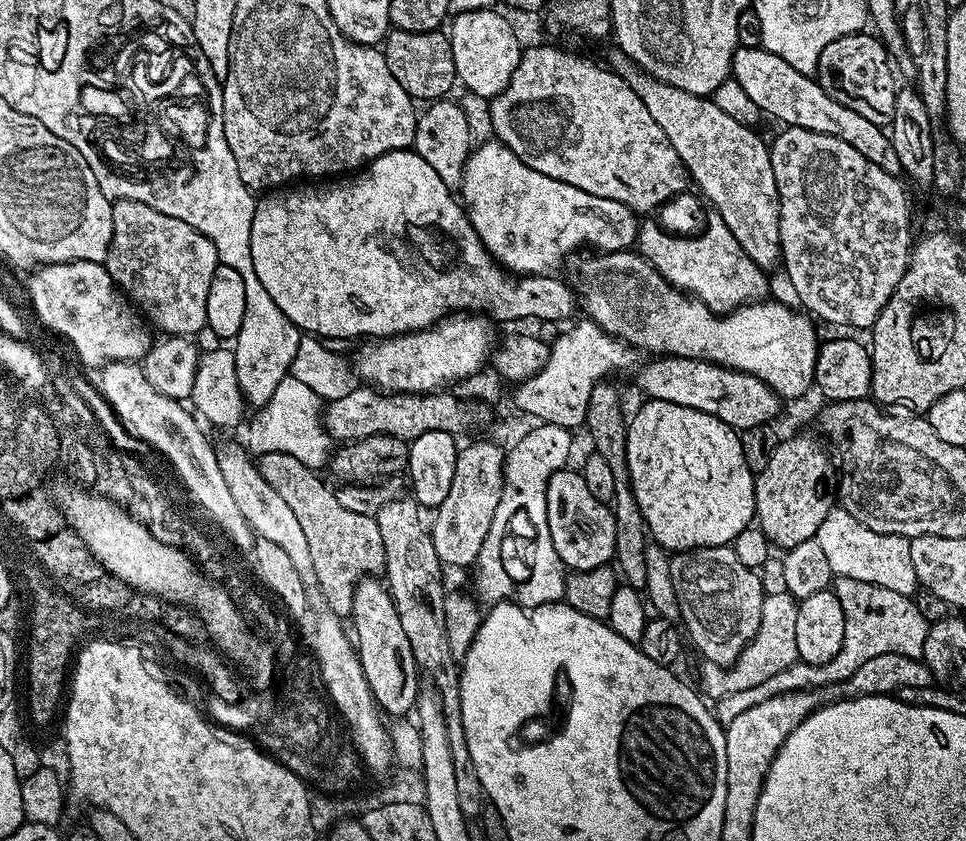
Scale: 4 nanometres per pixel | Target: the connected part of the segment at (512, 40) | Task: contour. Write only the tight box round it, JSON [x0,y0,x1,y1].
[446,8,522,98]

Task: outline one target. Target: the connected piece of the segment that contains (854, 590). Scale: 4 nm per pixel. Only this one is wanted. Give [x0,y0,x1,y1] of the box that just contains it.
[714,576,930,726]

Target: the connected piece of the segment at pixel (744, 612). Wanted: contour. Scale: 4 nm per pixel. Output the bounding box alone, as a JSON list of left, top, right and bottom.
[668,546,766,666]

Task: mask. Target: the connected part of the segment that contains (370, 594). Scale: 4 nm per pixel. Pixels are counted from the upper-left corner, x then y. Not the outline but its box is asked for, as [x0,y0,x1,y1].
[350,578,418,718]

